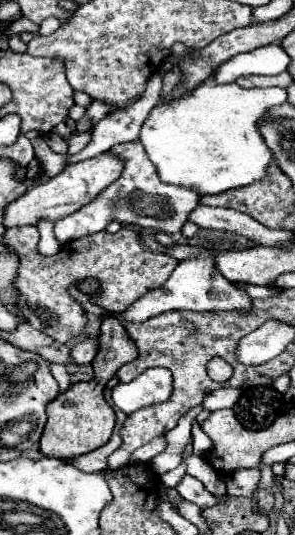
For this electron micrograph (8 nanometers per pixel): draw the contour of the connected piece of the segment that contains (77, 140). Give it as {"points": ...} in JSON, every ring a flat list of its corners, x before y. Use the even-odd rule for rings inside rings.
{"points":[[83,131,83,133,75,133,67,139,67,145,69,145,69,151,67,153,79,153,91,139,91,133,89,131]]}

